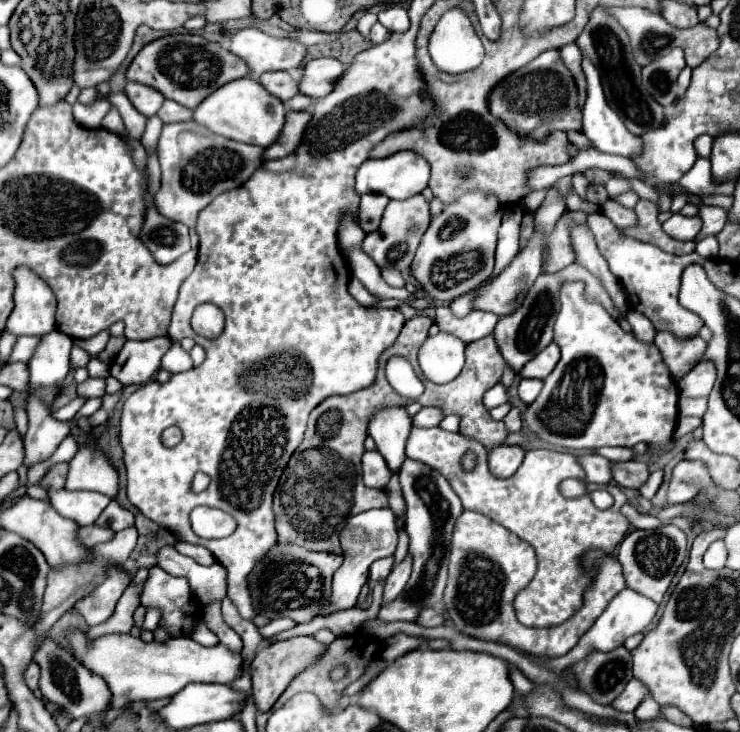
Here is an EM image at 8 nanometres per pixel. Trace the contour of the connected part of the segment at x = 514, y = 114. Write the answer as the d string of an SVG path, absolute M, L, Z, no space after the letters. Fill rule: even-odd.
M556 49L544 51L530 65L506 77L490 97L492 115L502 119L512 131L530 139L544 139L550 131L582 131L582 117L576 101L578 91L570 71L564 67ZM534 71L534 73L532 73Z

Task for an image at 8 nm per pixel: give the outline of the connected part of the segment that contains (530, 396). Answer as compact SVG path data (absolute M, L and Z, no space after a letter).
M520 379L518 383L518 397L522 399L522 403L532 403L538 393L542 389L542 381L540 379Z

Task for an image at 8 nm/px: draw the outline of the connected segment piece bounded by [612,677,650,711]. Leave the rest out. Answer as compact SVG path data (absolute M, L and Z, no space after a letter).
M632 679L626 689L620 693L620 697L612 703L612 707L620 709L620 711L636 711L636 705L640 705L640 701L644 701L644 693L650 693L650 689L640 681L640 679Z

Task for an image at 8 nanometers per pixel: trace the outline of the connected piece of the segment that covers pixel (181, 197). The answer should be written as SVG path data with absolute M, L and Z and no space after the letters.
M168 123L160 135L160 167L162 187L154 195L154 203L162 215L180 221L188 227L196 225L198 211L202 211L216 195L242 185L262 163L262 149L226 137L208 133L206 127L188 123Z

